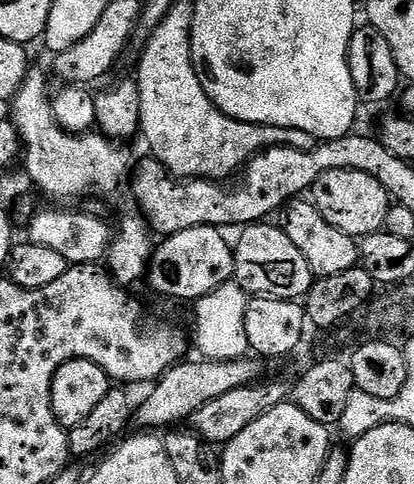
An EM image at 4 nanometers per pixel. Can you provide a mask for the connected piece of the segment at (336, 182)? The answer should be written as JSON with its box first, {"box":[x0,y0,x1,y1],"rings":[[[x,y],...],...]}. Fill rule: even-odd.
{"box":[311,170,391,240],"rings":[[[328,170],[315,180],[311,191],[313,207],[339,232],[347,232],[352,238],[358,240],[367,237],[368,234],[376,234],[384,231],[387,212],[391,205],[389,194],[367,172],[355,172],[354,170]]]}

